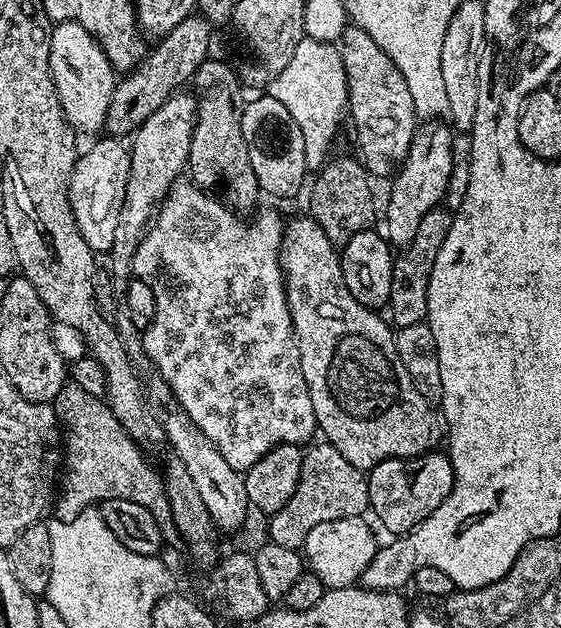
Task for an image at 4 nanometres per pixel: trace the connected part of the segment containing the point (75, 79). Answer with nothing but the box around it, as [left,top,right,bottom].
[49,20,116,133]

